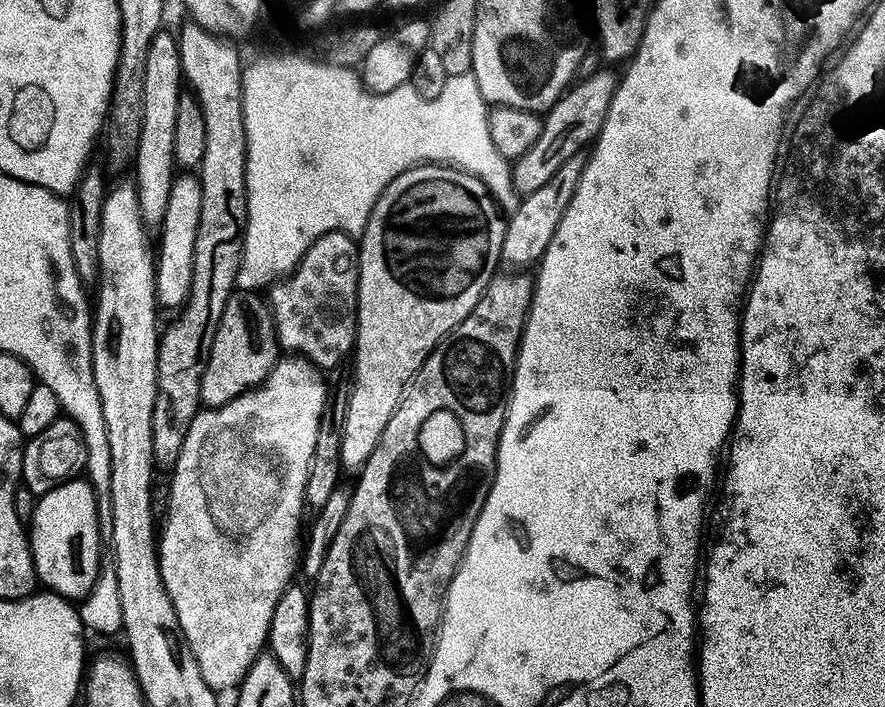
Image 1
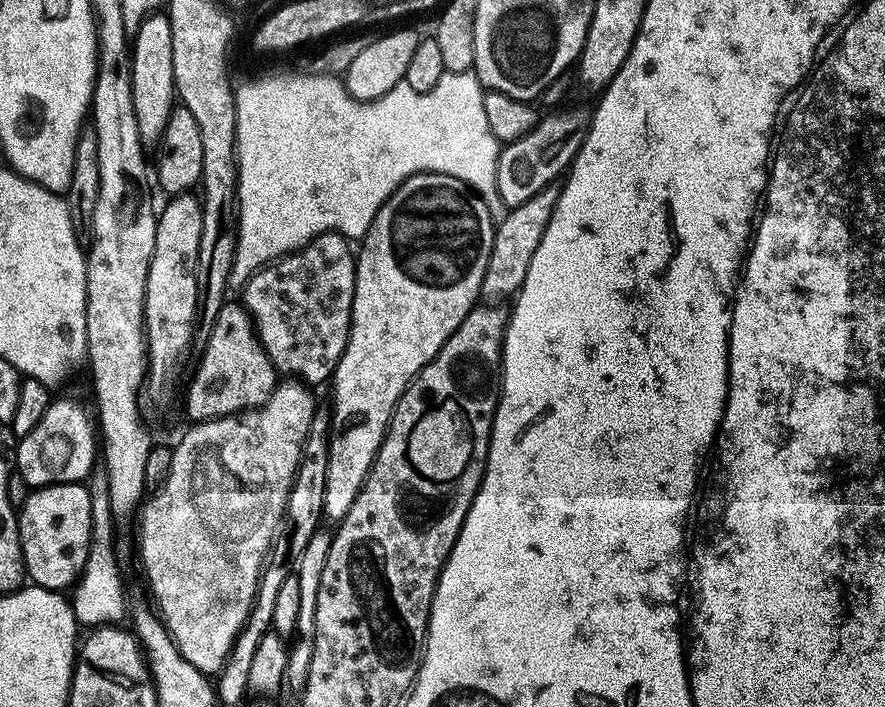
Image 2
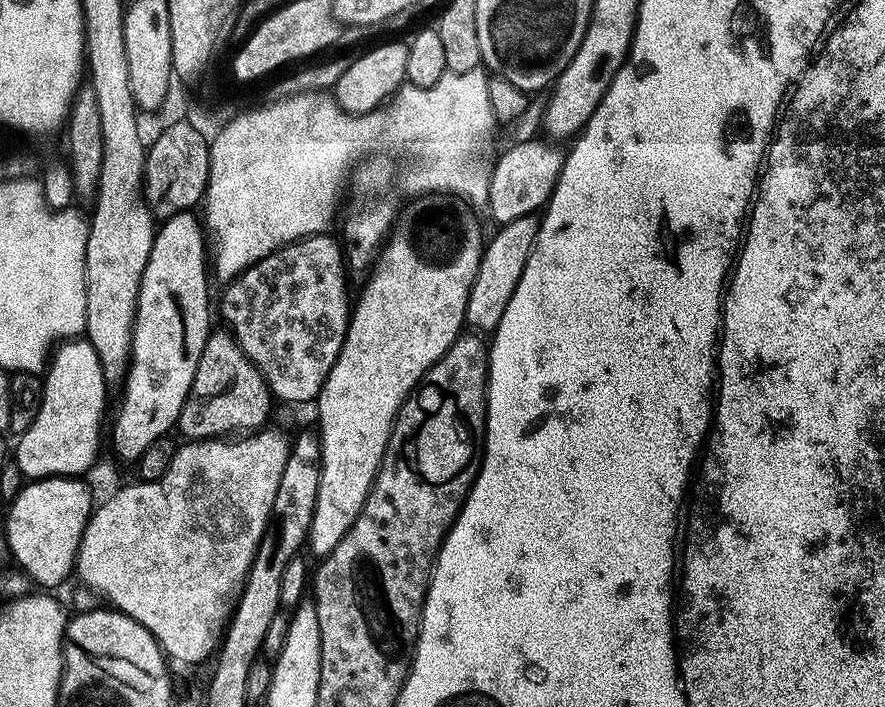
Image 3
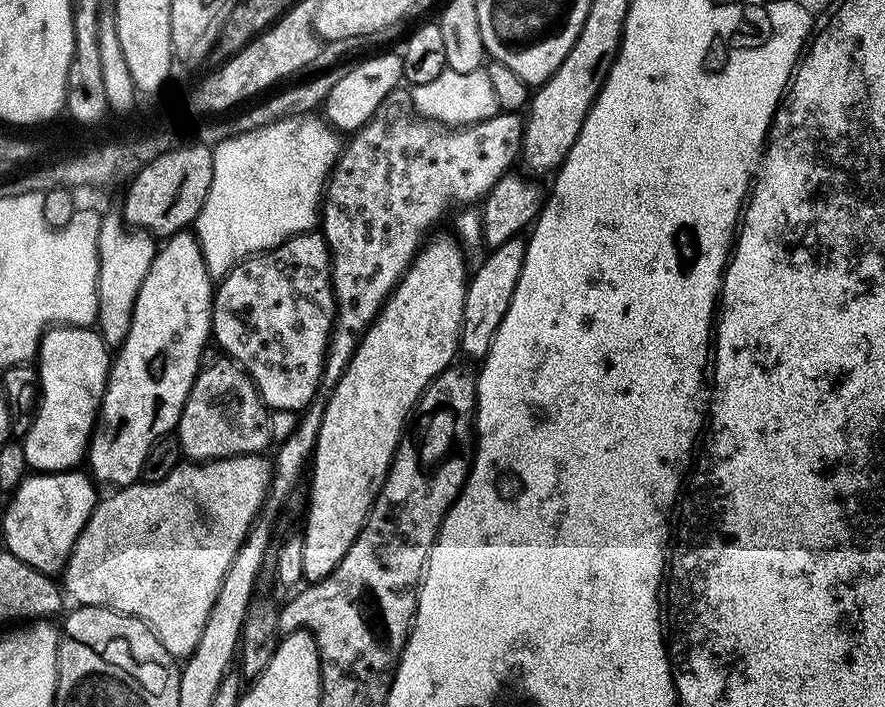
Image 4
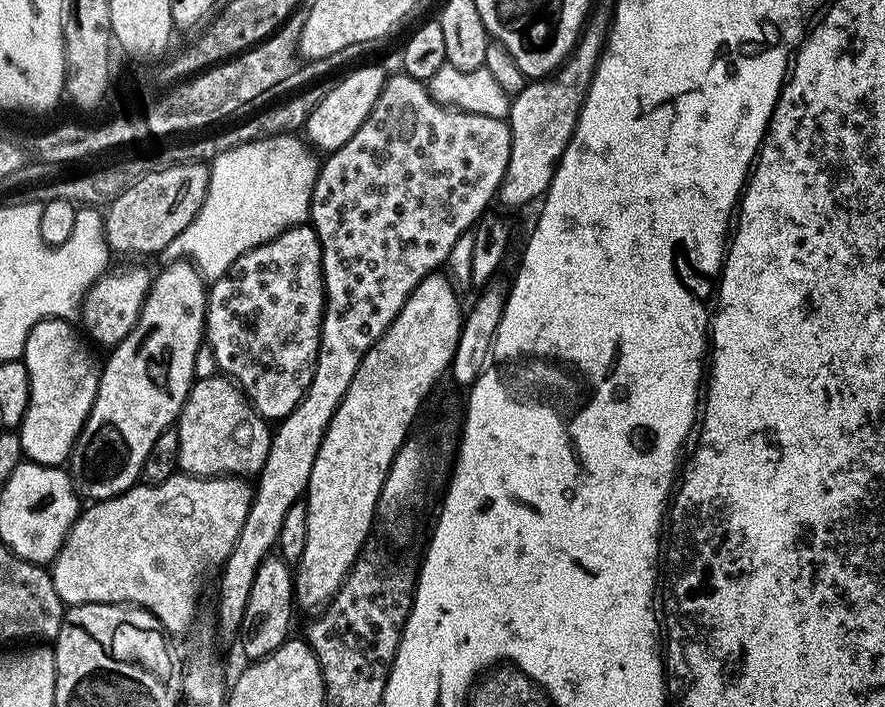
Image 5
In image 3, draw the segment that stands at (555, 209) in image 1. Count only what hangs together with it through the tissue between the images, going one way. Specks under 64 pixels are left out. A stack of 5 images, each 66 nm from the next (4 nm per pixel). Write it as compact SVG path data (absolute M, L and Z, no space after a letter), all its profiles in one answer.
M528 215L520 218L515 218L514 221L510 222L509 224L501 224L495 230L496 233L491 233L490 239L484 245L484 253L482 254L482 258L480 259L480 265L478 266L478 274L474 278L474 286L470 286L470 298L468 299L468 305L466 306L466 314L464 315L465 321L469 325L473 324L476 329L479 330L481 333L488 332L491 333L495 330L496 327L500 324L500 319L502 318L502 314L506 314L506 306L510 306L510 298L514 298L514 290L518 290L518 282L522 278L522 274L526 270L526 262L530 258L530 254L532 253L532 247L534 246L534 242L538 238L538 230L540 229L540 220L537 219L535 215Z

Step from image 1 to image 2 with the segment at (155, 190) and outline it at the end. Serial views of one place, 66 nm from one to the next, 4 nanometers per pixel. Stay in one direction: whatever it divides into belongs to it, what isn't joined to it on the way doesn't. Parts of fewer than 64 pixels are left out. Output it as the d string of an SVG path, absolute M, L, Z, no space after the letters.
M160 10L146 17L130 40L134 118L138 118L138 134L145 146L159 145L164 139L166 122L170 122L170 114L178 100L174 82L173 43L170 22L167 15Z

